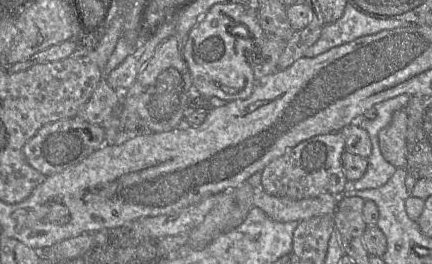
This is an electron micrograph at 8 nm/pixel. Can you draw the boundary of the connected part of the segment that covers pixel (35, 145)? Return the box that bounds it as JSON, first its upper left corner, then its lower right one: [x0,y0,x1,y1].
[23,118,107,178]

